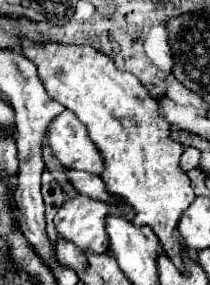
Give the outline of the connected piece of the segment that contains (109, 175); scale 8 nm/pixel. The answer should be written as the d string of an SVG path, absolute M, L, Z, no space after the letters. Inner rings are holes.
M28 38L20 40L22 54L30 58L38 66L38 76L44 82L48 96L68 110L72 110L80 122L86 126L90 140L102 152L104 172L102 180L112 194L118 194L126 200L126 204L134 210L132 222L136 226L150 226L154 234L160 238L164 252L170 256L176 268L184 268L180 250L182 242L178 236L178 218L194 200L194 192L190 188L188 176L178 168L178 160L182 154L182 146L170 140L170 124L158 114L156 100L148 94L148 90L138 82L138 78L130 72L118 70L112 58L94 50L92 46L76 46L76 44L60 44L60 42L30 42Z

